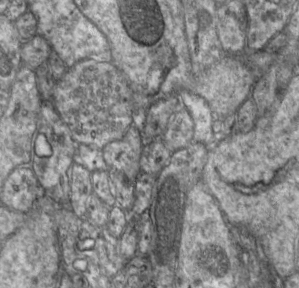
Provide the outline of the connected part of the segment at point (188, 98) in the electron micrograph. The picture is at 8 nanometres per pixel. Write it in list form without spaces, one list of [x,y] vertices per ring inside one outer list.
[[[180,90],[178,96],[181,106],[189,112],[194,123],[194,141],[211,147],[217,140],[212,124],[216,118],[207,102],[199,95],[189,91]]]

